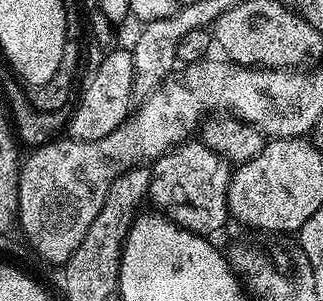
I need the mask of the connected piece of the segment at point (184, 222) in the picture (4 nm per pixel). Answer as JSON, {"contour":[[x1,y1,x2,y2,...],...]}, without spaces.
{"contour":[[188,139,184,141,170,153,158,157,150,166,150,171,151,182,148,184,147,197,150,203,152,201,155,204,152,206,158,212,167,216,173,223,180,225,182,229,188,229,208,239,214,238,216,236,214,233,219,233,226,227,227,221,229,222,227,192,233,169,226,159,213,152,208,145,203,144,202,140]]}

